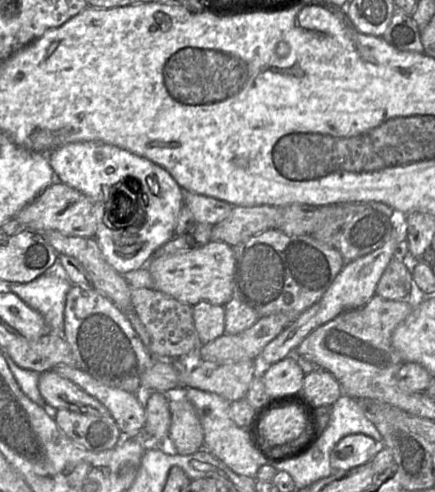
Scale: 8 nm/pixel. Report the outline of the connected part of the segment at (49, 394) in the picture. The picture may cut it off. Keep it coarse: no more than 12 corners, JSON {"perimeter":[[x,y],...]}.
{"perimeter":[[53,370],[39,374],[49,411],[109,416],[108,409]]}

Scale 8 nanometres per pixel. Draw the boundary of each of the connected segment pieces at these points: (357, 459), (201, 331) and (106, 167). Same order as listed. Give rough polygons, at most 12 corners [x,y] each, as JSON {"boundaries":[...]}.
{"boundaries":[[[365,434],[343,437],[330,454],[334,471],[369,462],[382,448]],[[192,306],[200,345],[225,334],[225,308]],[[68,143],[56,180],[92,201],[119,274],[175,236],[185,192],[117,146]]]}

